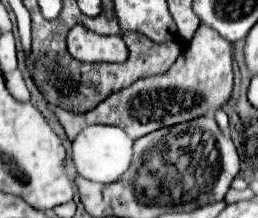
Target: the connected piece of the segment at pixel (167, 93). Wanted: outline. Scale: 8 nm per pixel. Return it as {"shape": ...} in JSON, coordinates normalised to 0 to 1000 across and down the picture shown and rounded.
{"shape":[[[775,115],[744,188],[729,197],[721,234],[643,335],[535,362],[512,399],[434,427],[411,463],[395,463],[372,500],[341,518],[271,518],[217,482],[194,482],[194,500],[248,583],[271,647],[326,583],[364,564],[450,573],[481,592],[496,628],[543,638],[620,583],[736,555],[775,528],[822,528],[845,491],[868,482],[868,463],[884,463],[891,427],[899,427],[899,206],[868,188],[829,133]]]}

